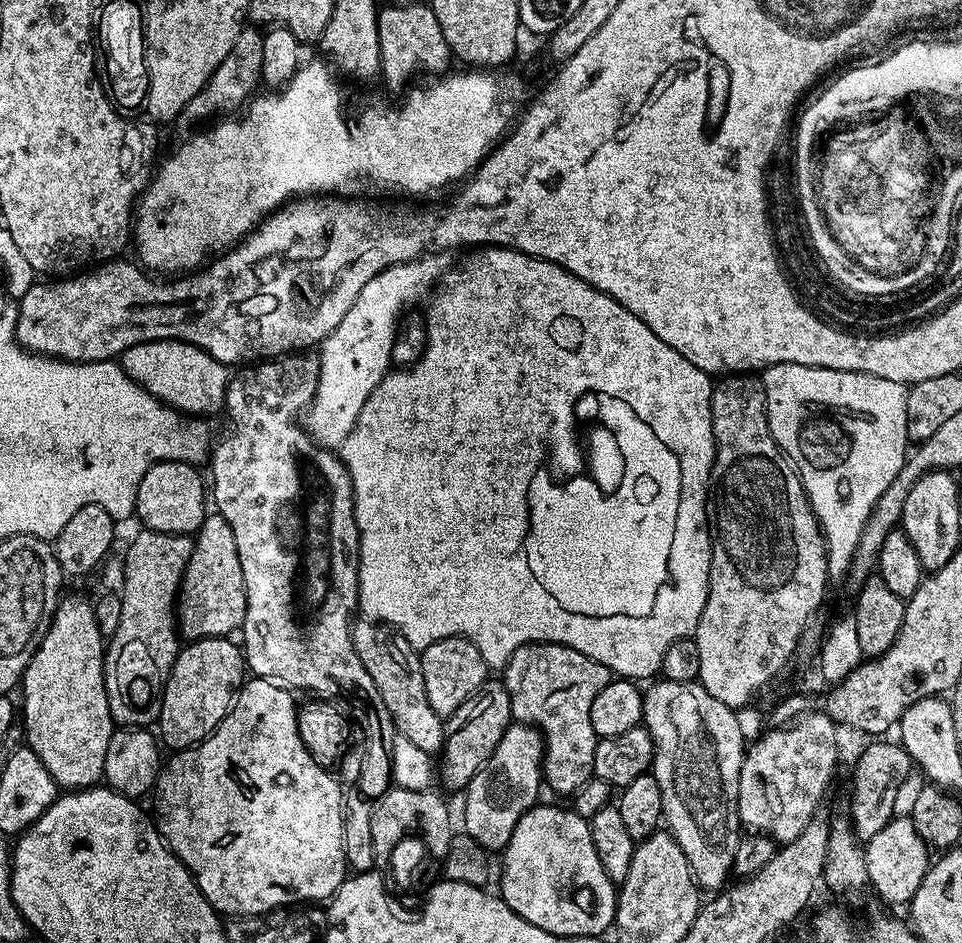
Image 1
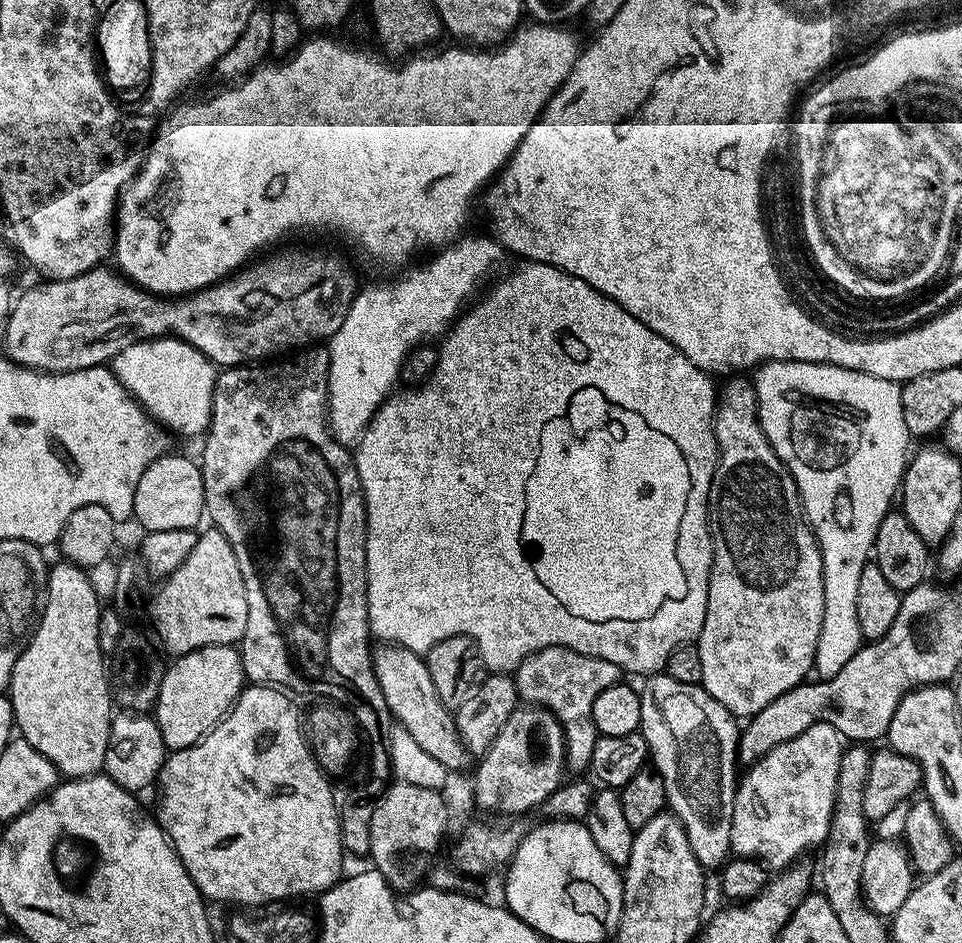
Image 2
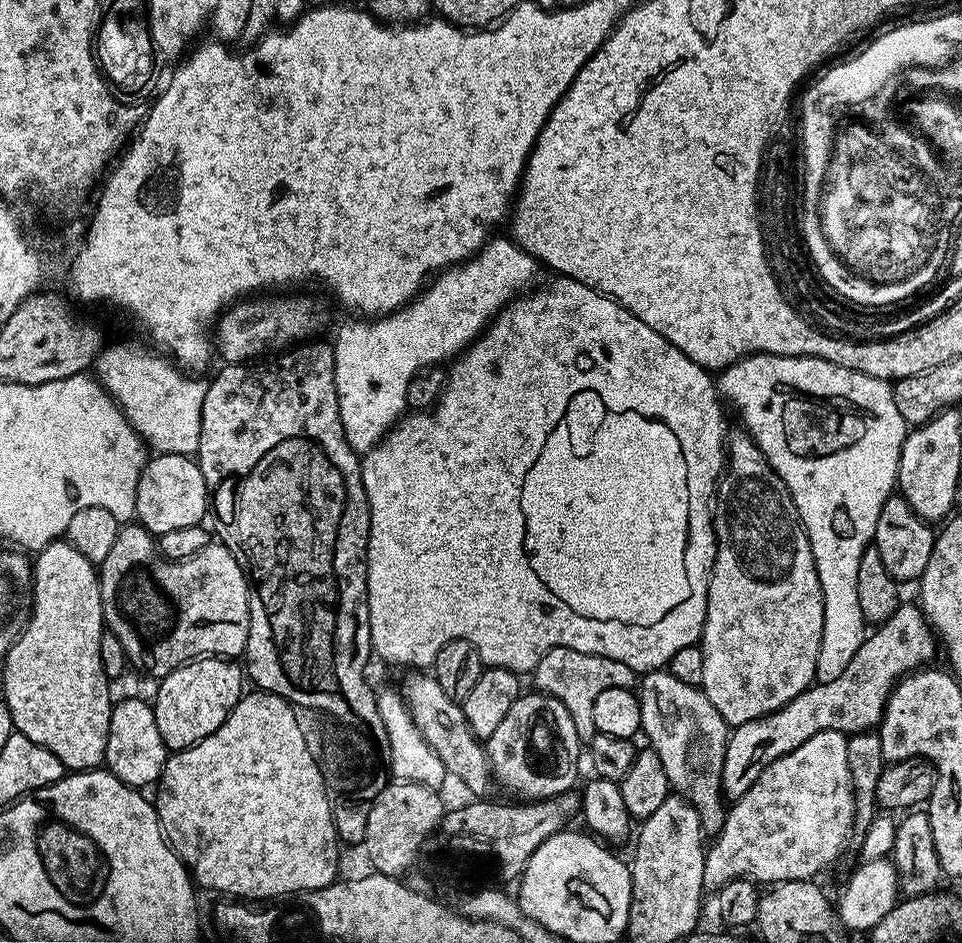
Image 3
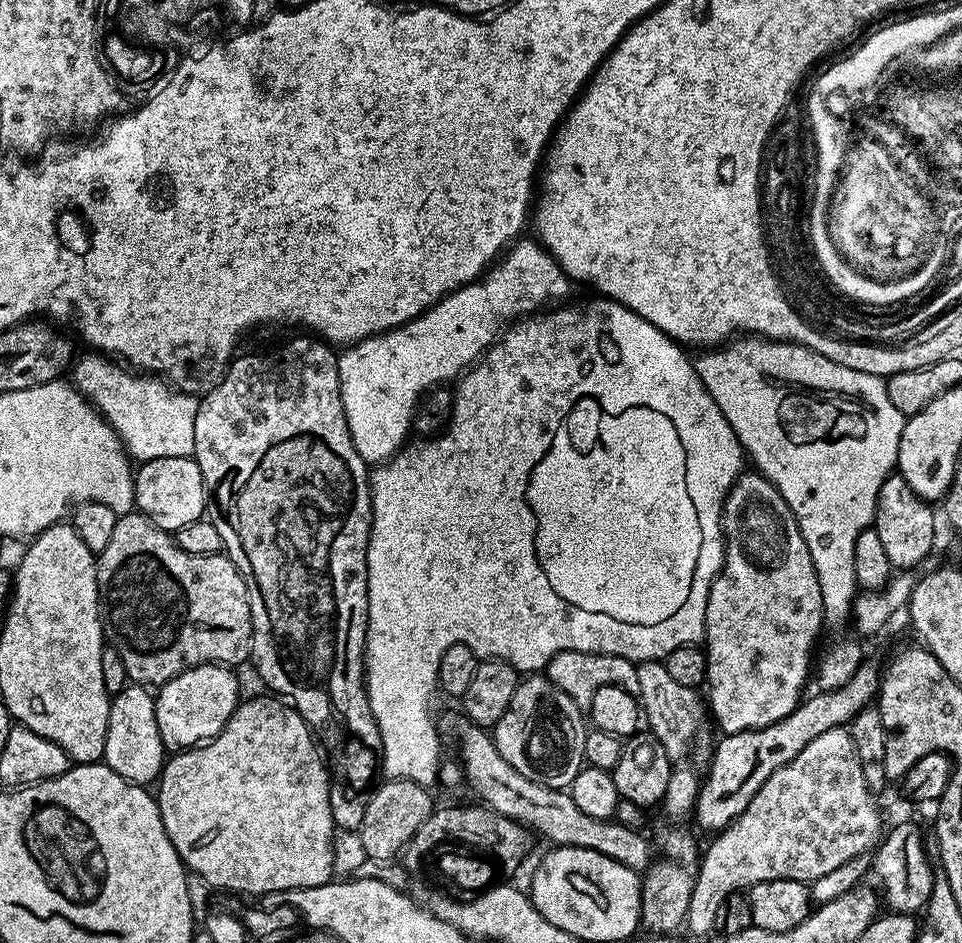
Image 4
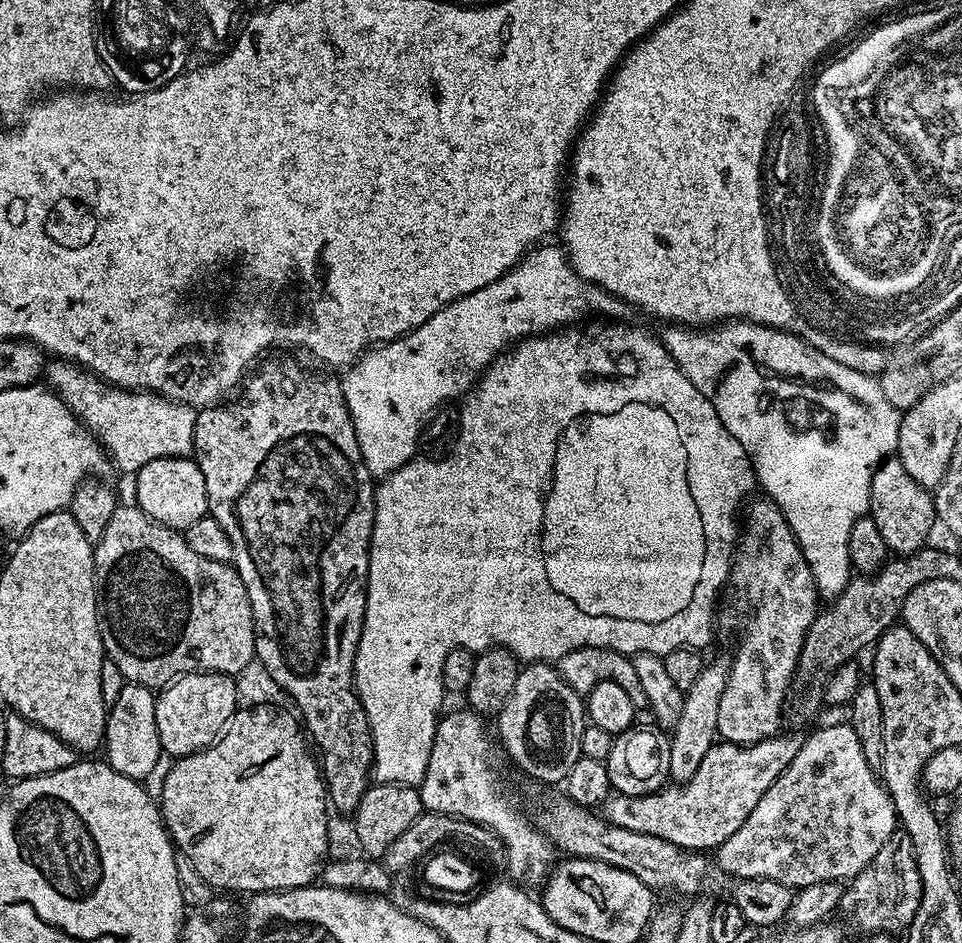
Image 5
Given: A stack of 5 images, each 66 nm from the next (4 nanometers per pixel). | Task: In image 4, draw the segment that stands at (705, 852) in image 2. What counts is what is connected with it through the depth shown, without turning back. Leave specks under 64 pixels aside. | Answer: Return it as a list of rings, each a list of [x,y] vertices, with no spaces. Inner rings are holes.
[[[645,660],[638,667],[638,686],[640,691],[638,699],[642,705],[642,716],[649,724],[651,735],[655,736],[658,742],[666,750],[670,758],[684,756],[688,752],[688,747],[696,740],[696,735],[700,732],[700,727],[706,720],[706,708],[696,695],[697,689],[681,686],[679,682],[674,682],[670,674],[666,674],[663,663],[654,660]]]

